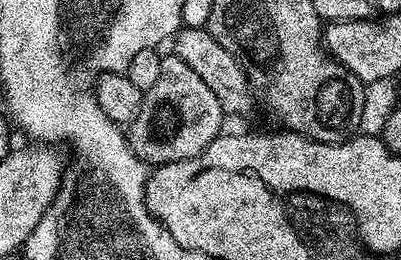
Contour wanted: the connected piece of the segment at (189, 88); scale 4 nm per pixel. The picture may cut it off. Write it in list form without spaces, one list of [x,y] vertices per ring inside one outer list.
[[[172,53],[161,61],[159,81],[141,96],[141,108],[127,125],[129,148],[146,165],[160,165],[195,157],[222,134],[223,112],[215,93],[182,59]]]

